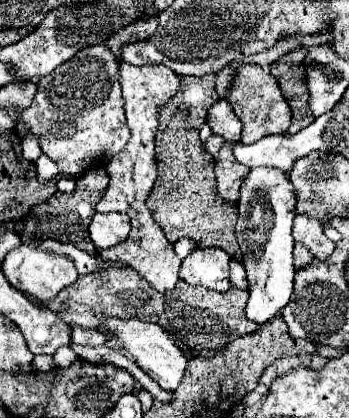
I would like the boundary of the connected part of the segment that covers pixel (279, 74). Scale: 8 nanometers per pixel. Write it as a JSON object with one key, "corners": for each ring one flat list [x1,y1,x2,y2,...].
{"corners":[[298,46,296,50,284,54,280,60,270,64,270,74,280,84,280,90,284,92,284,98,292,108,292,126,286,132,288,136,300,132,314,120,308,108,308,90,304,82,304,56,306,48]]}

